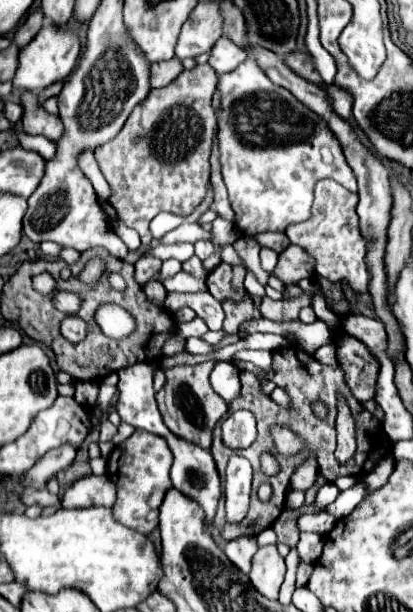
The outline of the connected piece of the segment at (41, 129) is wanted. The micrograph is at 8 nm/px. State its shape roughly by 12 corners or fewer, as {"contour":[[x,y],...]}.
{"contour":[[21,91],[23,131],[57,141],[63,123],[37,93]]}

